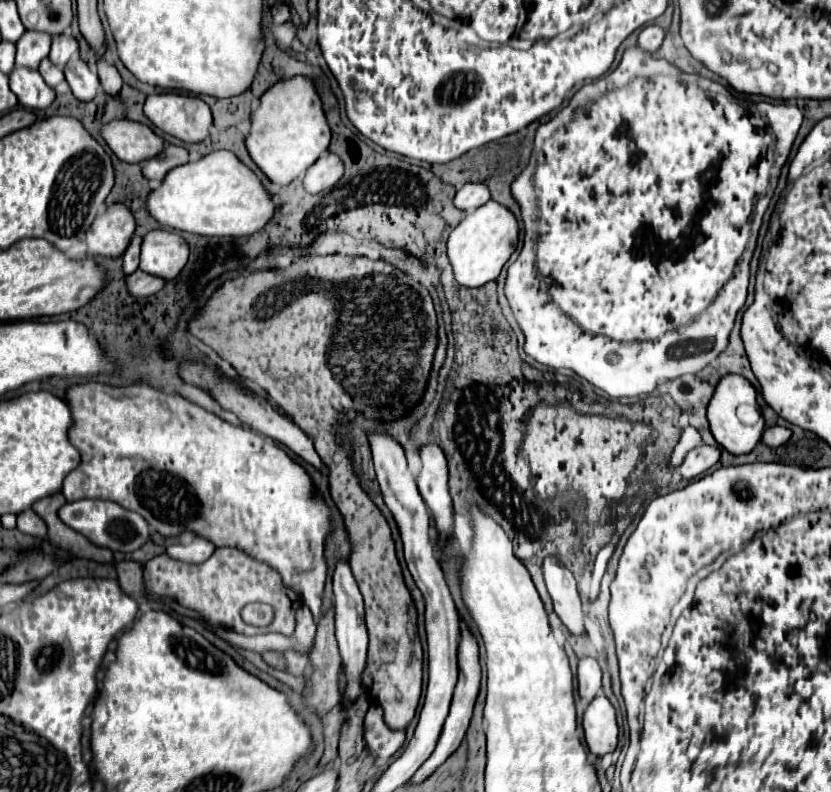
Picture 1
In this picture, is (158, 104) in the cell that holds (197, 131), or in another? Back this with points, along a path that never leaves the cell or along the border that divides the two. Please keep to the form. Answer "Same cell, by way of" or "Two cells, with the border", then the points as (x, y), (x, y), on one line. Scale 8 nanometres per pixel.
Same cell, by way of (163, 115)

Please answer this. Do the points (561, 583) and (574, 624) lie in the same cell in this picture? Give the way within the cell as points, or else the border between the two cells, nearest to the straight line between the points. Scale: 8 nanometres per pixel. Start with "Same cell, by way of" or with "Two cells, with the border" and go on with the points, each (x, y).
Same cell, by way of (566, 604)

